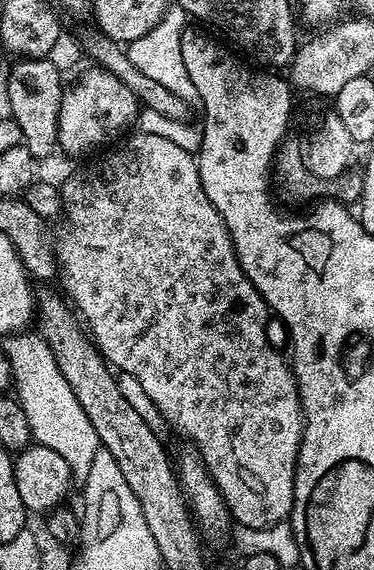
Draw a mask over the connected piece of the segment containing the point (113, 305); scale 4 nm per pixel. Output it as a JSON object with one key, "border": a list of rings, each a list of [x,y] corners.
{"border":[[[142,130],[136,132],[136,136],[129,137],[120,148],[112,147],[108,156],[85,165],[80,172],[73,173],[61,184],[61,216],[64,220],[59,228],[59,236],[57,232],[53,240],[58,281],[63,282],[62,291],[66,299],[77,309],[104,360],[112,369],[132,376],[139,383],[140,390],[155,403],[156,410],[181,435],[188,436],[195,443],[192,444],[194,451],[199,453],[212,482],[219,487],[223,501],[231,511],[232,521],[240,528],[268,528],[274,524],[282,524],[291,514],[295,463],[303,437],[303,407],[299,401],[295,373],[291,371],[291,365],[285,356],[283,360],[282,354],[271,345],[271,340],[267,337],[269,309],[253,282],[249,282],[245,270],[241,270],[229,230],[221,214],[217,214],[217,206],[213,206],[213,202],[209,202],[209,197],[205,195],[205,186],[201,186],[198,159],[192,153],[181,150],[181,146],[174,142],[160,138],[158,134],[149,134]]]}

